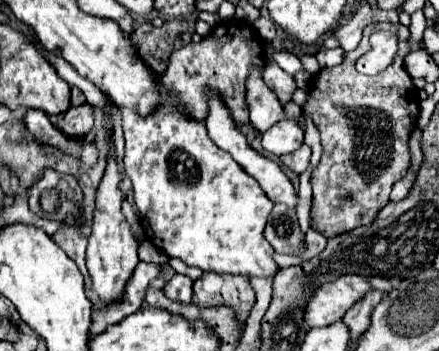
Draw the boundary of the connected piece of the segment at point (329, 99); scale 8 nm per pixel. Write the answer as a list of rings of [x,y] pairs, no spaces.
[[[370,24],[364,28],[364,38],[370,36],[376,30],[390,30],[398,36],[398,52],[394,56],[394,62],[376,76],[360,74],[354,68],[356,56],[346,54],[346,60],[336,68],[320,70],[314,78],[308,82],[308,102],[304,106],[304,112],[312,116],[314,124],[320,130],[322,140],[322,158],[318,166],[312,170],[312,208],[316,208],[316,216],[312,216],[312,228],[322,232],[324,236],[336,236],[340,232],[348,232],[348,228],[356,228],[362,224],[370,224],[376,218],[376,212],[388,204],[390,188],[396,180],[400,180],[408,168],[410,168],[410,152],[408,152],[408,138],[418,122],[418,92],[414,88],[414,82],[410,74],[404,68],[404,58],[410,52],[408,48],[408,36],[410,30],[402,24]]]

